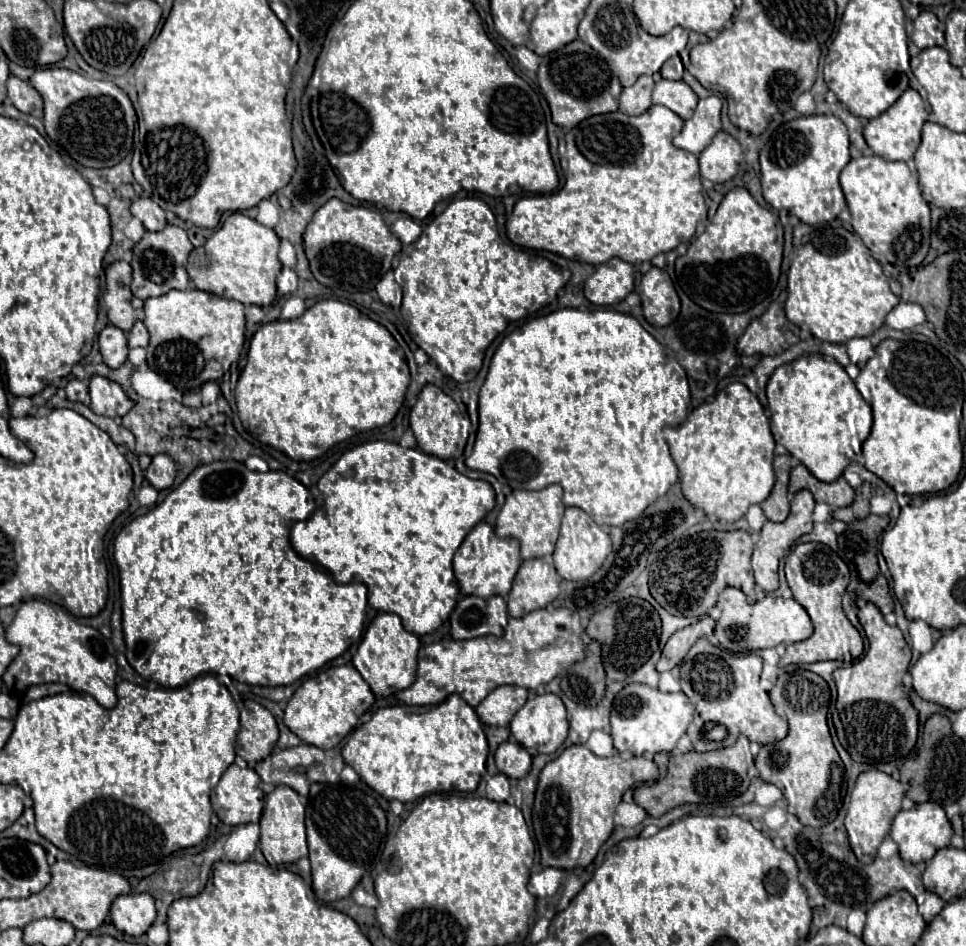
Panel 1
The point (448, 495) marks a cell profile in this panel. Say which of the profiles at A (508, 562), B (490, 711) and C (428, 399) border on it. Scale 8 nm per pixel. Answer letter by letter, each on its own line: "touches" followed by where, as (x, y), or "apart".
A: touches (455, 552)
B: apart
C: touches (434, 455)

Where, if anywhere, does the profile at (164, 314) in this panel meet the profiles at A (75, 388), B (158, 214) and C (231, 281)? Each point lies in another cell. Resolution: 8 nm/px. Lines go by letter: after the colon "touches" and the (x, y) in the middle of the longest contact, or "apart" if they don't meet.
A: apart
B: apart
C: touches (219, 295)

